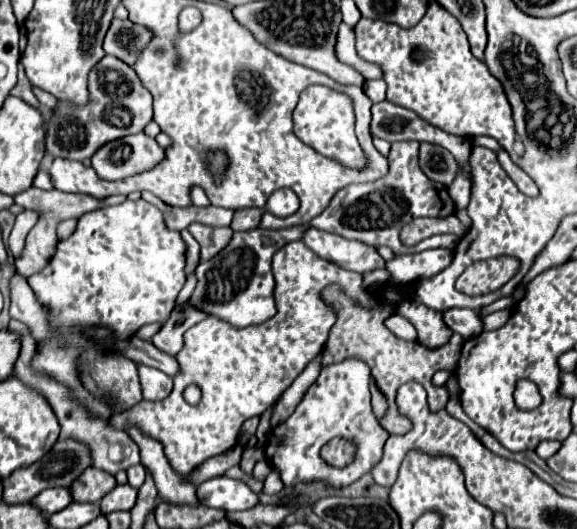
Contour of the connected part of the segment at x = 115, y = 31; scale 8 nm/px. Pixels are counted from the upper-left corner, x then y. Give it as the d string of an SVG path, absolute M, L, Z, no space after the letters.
M114 18L104 38L104 52L120 58L128 66L134 66L138 56L150 44L152 38L154 32L148 30L146 26Z

